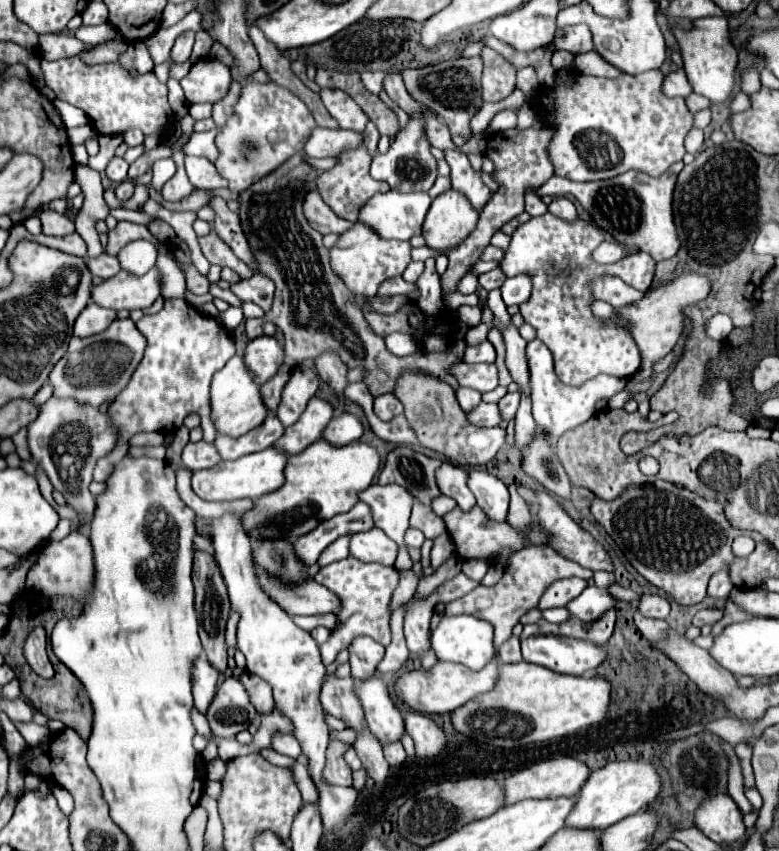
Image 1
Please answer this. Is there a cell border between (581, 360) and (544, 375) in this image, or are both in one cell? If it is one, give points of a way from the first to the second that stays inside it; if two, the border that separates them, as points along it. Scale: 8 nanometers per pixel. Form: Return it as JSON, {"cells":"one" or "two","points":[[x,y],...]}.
{"cells":"two","points":[[536,338],[540,339],[551,351],[555,373],[565,385],[581,386],[600,374],[622,377],[628,380]]}

